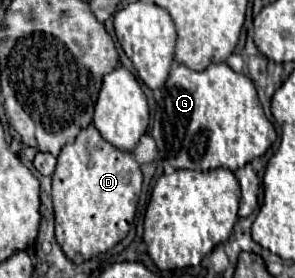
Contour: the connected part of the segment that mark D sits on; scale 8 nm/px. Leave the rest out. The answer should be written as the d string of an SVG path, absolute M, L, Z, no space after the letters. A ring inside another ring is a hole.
M90 124L88 128L80 130L74 142L66 144L64 150L58 154L58 164L52 174L52 202L54 202L54 216L56 216L56 240L62 252L74 262L86 262L92 256L98 256L118 244L130 230L136 214L136 204L140 198L142 188L142 170L134 158L134 152L124 152L106 142L100 132Z

